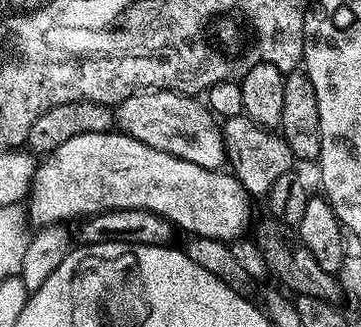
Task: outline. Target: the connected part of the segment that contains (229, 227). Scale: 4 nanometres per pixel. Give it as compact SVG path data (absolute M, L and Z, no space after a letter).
M111 131L108 133L97 133L96 135L76 135L72 139L68 139L68 143L60 143L60 147L56 147L56 151L47 153L41 158L38 170L34 172L34 182L30 184L28 221L31 226L45 227L55 223L67 222L68 217L79 216L78 218L81 218L85 215L107 213L113 209L147 209L169 219L171 224L176 226L181 232L183 229L184 232L190 233L189 235L194 237L207 237L212 240L233 243L247 236L246 228L250 225L250 201L252 201L252 194L238 182L233 172L223 171L222 169L205 169L196 163L188 163L184 159L173 157L171 153L150 149L144 143L129 137L127 133Z

